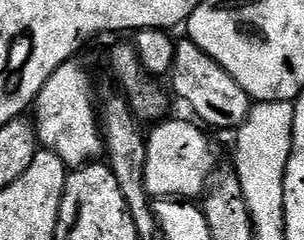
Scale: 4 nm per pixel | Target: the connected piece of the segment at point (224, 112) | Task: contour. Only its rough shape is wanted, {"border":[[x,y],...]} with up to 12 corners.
{"border":[[200,46],[168,77],[203,125],[237,130],[250,95]]}

